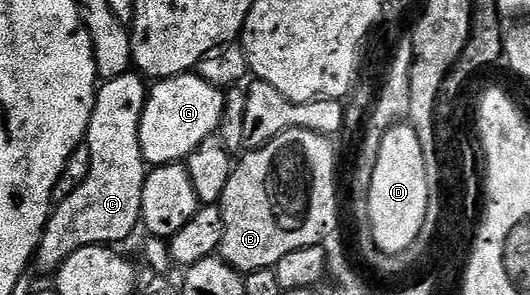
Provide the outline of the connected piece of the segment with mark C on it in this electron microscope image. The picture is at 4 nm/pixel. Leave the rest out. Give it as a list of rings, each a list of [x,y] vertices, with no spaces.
[[[134,70],[105,81],[97,89],[84,141],[84,149],[86,148],[87,154],[90,155],[90,169],[87,170],[86,177],[59,204],[57,201],[49,220],[46,221],[46,229],[42,231],[42,238],[36,249],[36,264],[38,260],[40,271],[53,273],[63,261],[81,248],[93,244],[117,245],[117,240],[128,239],[133,234],[134,227],[139,227],[138,207],[142,201],[148,165],[142,159],[142,151],[138,148],[138,117],[141,116],[142,106],[146,103],[147,91],[147,81]]]

